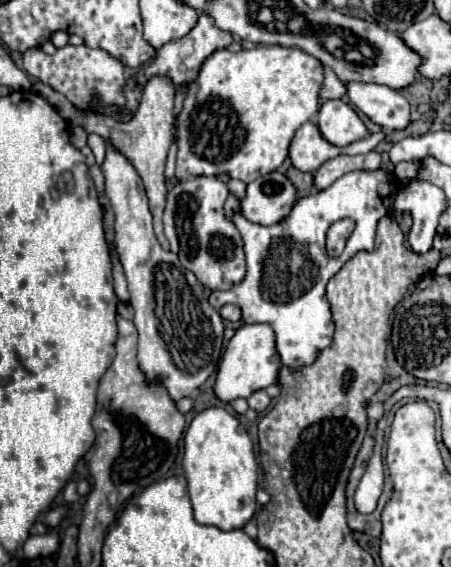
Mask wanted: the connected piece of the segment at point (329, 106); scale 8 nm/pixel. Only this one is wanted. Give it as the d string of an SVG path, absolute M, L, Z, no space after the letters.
M326 100L316 120L324 138L336 146L346 146L368 134L366 124L346 100Z

